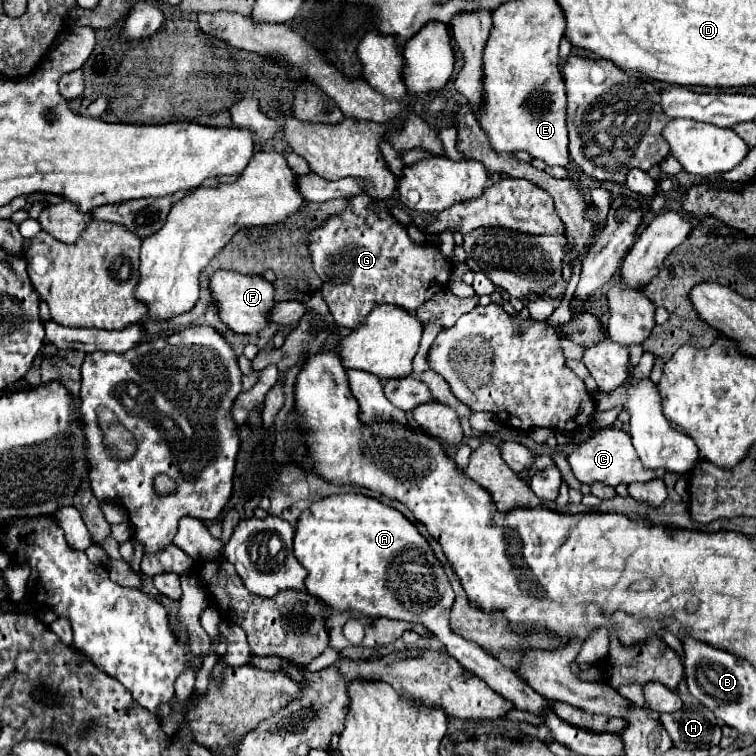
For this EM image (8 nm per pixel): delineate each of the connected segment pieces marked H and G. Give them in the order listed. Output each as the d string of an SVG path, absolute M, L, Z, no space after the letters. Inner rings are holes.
M688 705L676 713L662 713L660 719L678 749L710 749L720 743L720 723L704 705Z
M366 193L352 197L342 215L334 215L310 233L310 251L314 269L324 281L322 295L330 313L346 329L358 327L366 319L364 315L378 303L392 303L406 311L416 311L448 283L452 271L452 263L442 257L436 245L414 245L406 229L388 215L386 203Z

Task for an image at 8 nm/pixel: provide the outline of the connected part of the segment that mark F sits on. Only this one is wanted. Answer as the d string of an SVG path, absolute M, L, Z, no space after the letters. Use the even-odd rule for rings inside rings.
M216 271L210 277L210 289L216 297L216 305L220 309L222 321L236 333L258 333L266 325L272 323L274 301L274 285L260 275L242 275L236 271Z

